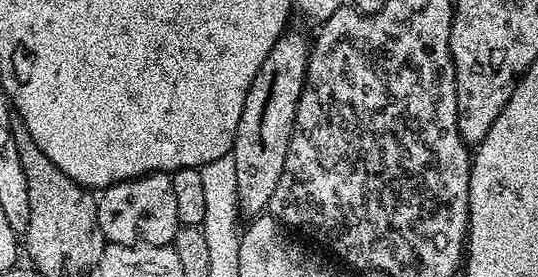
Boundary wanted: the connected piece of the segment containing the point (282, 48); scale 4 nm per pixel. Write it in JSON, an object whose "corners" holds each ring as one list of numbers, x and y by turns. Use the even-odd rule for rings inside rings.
{"corners":[[284,31,277,43,273,43,273,51,265,55,265,63,261,63,257,75,253,75,253,83,245,95,245,107,241,107,241,123,237,123,235,148,229,154,237,167,239,211,247,219,268,212,269,199,273,199,277,183,281,183,281,171,285,171,285,155,295,126,309,52,309,37,291,32]]}

